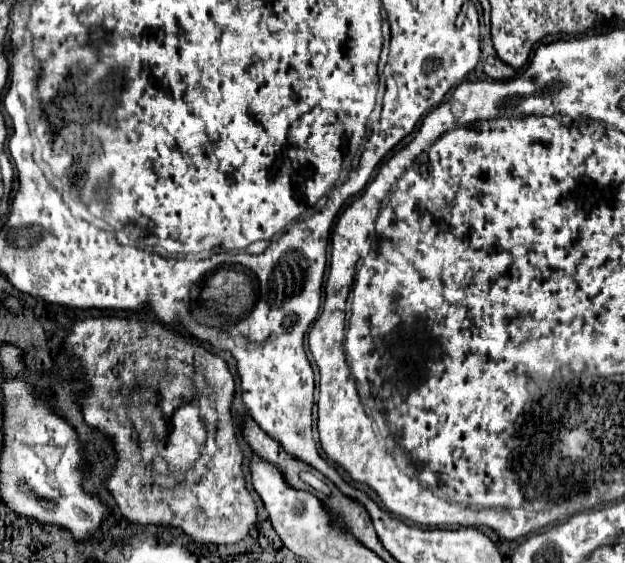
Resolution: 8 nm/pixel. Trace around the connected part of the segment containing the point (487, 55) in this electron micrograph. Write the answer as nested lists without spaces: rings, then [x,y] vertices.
[[[485,36],[485,44],[483,44],[483,60],[485,60],[485,74],[493,80],[507,80],[507,78],[513,78],[517,72],[507,66],[505,62],[501,62],[491,46],[491,40],[489,36]]]

